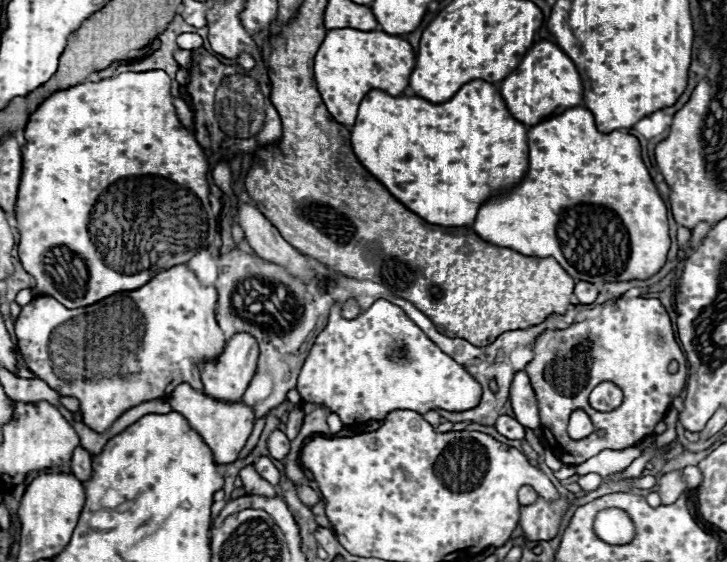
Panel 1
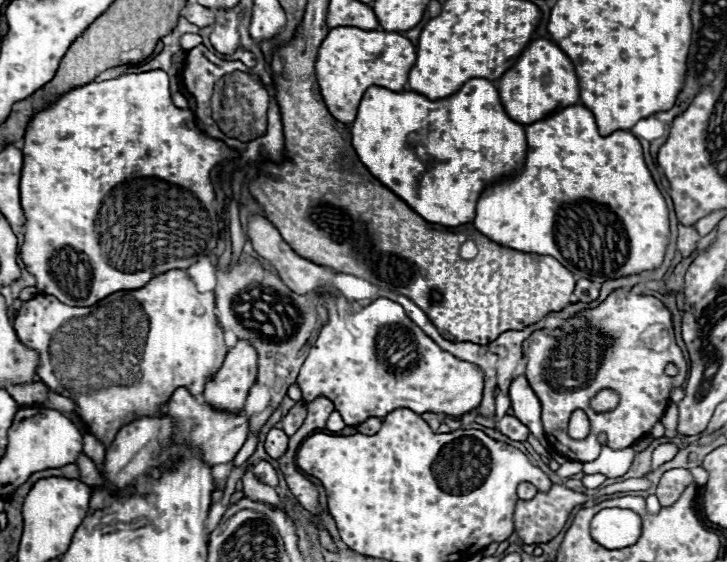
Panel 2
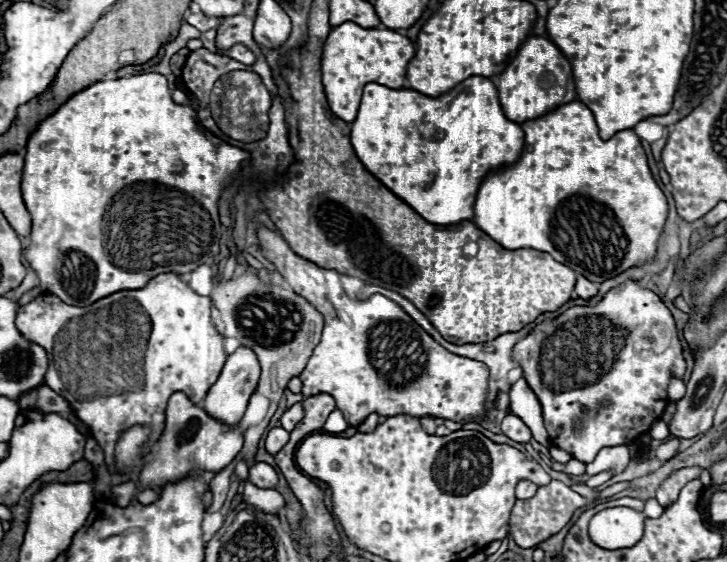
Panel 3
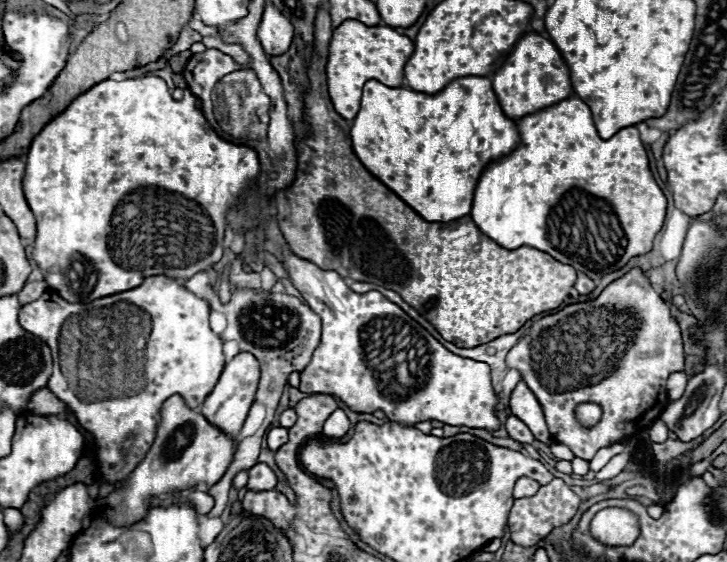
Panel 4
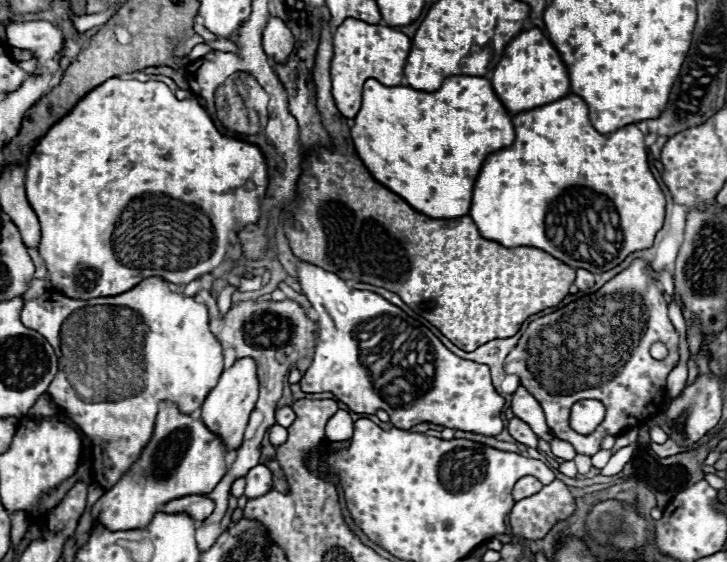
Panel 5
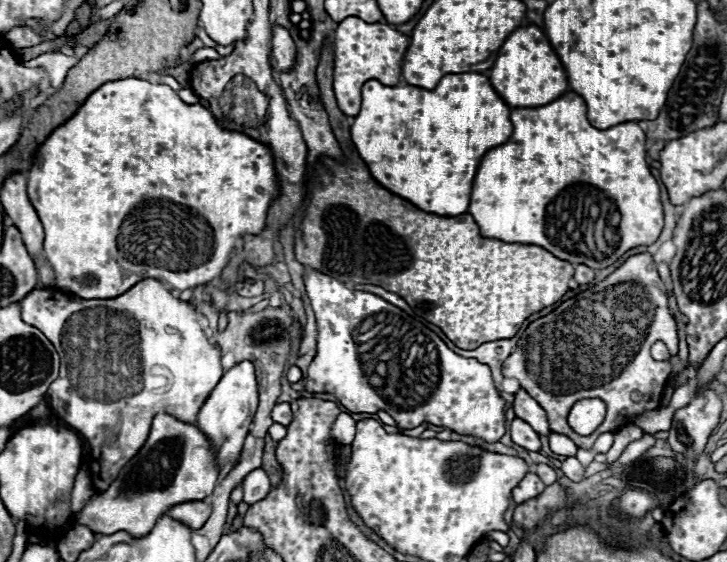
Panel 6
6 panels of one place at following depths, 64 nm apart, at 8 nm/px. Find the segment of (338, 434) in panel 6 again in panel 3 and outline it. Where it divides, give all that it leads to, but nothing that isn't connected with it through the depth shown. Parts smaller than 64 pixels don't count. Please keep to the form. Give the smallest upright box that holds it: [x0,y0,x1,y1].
[324,410,348,434]

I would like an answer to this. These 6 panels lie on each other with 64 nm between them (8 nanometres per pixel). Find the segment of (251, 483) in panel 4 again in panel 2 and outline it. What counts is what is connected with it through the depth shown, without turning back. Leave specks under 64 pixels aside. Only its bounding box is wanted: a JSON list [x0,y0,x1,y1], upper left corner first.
[250,460,278,486]

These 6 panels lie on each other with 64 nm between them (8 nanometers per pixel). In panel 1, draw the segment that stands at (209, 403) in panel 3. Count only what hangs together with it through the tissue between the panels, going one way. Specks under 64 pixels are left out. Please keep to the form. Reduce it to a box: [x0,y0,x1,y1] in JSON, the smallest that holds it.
[202,334,258,402]

